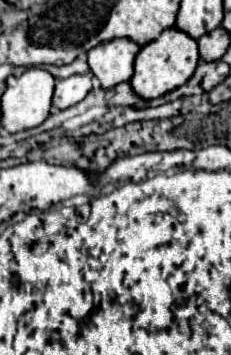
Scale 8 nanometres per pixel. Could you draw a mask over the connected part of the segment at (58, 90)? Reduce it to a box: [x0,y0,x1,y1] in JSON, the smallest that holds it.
[53,75,91,109]

